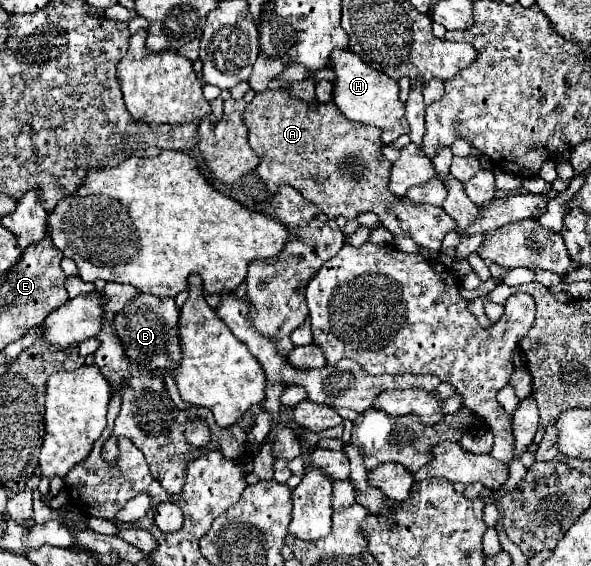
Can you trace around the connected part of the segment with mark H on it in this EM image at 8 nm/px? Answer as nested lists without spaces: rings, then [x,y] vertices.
[[[342,48],[332,50],[330,68],[334,72],[334,80],[332,80],[334,104],[342,110],[346,118],[380,128],[382,130],[380,138],[384,144],[392,144],[398,136],[408,134],[408,122],[404,118],[404,104],[398,98],[400,88],[396,80],[368,66],[354,52]]]

